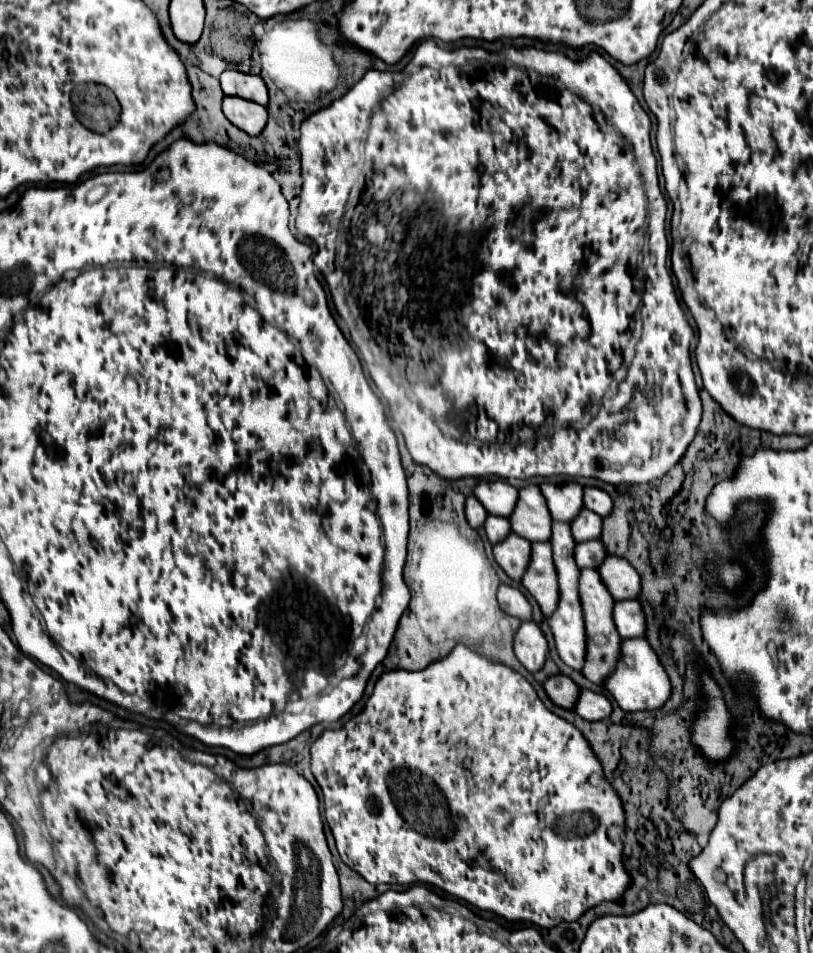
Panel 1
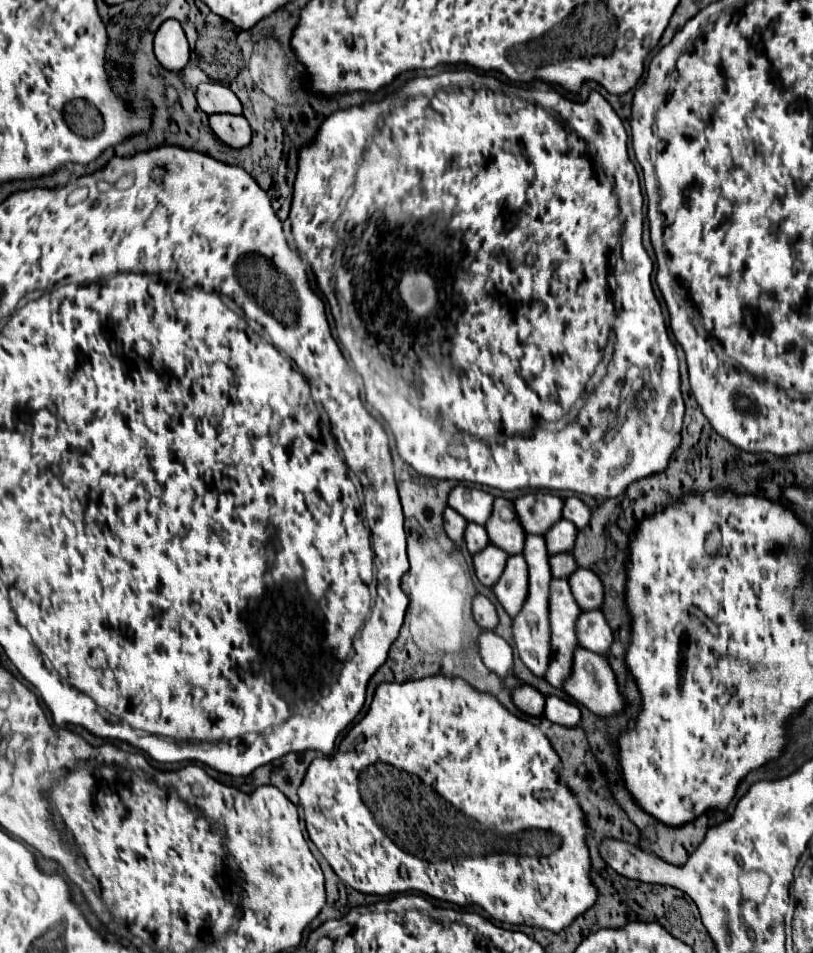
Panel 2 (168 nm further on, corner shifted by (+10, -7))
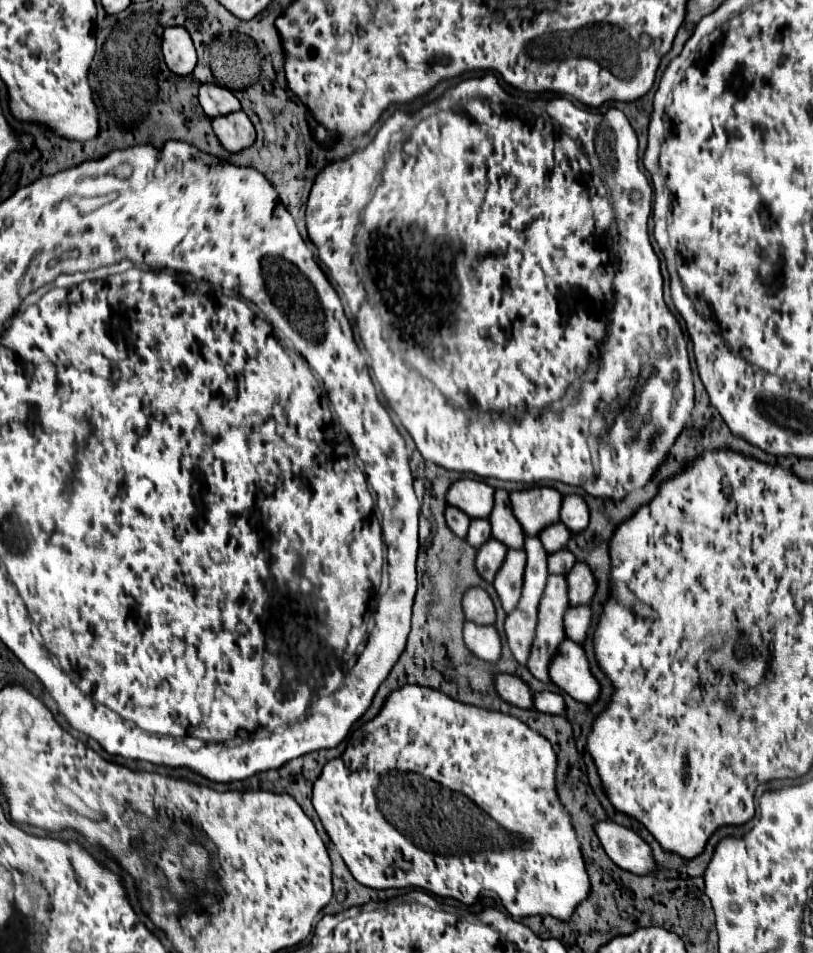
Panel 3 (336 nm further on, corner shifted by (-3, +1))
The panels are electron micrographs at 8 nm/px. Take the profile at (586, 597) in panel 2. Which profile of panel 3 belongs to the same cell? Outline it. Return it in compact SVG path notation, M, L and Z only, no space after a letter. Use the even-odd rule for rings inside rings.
M574 563L574 567L566 575L566 583L568 583L570 605L574 607L588 605L592 601L596 591L596 581L590 567L586 567L586 563Z

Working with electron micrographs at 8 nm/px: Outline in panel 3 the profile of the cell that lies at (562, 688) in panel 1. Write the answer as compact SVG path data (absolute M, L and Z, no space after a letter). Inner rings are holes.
M498 673L494 679L494 689L498 691L498 695L502 695L502 699L506 699L506 703L528 709L534 707L532 705L532 691L528 689L528 685L516 677L516 675L506 675L506 673Z

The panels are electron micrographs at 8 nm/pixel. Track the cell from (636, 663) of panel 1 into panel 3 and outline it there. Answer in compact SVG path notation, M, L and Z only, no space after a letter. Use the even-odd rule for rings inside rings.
M570 639L558 647L558 655L550 661L550 681L576 701L592 703L598 697L598 681L590 673L586 655Z

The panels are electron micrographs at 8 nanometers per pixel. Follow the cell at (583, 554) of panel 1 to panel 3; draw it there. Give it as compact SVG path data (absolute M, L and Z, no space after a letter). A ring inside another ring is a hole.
M568 549L556 551L554 555L548 555L548 573L566 575L574 563L576 563L576 559Z

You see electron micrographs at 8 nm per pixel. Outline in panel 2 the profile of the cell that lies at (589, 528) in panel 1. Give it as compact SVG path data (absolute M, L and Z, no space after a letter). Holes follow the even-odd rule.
M567 519L557 521L557 523L545 533L545 541L547 541L547 551L549 551L549 555L571 551L575 539L577 539L577 527L573 527L573 523L569 523Z

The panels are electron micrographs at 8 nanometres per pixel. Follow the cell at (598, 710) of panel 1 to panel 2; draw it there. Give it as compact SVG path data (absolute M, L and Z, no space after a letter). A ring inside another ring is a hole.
M549 697L545 703L545 717L563 727L575 727L581 721L581 709L559 697Z

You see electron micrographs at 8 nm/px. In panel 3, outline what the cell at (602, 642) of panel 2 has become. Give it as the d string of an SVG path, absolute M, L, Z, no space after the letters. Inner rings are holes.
M570 607L566 609L564 615L564 627L566 627L566 637L572 639L574 643L582 643L586 639L586 631L590 627L590 607Z

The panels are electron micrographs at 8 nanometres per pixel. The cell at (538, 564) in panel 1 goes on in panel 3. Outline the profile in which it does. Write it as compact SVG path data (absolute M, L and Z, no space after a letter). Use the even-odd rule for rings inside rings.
M508 549L506 559L502 567L496 573L494 579L494 589L498 593L498 599L502 603L502 609L506 613L514 611L520 593L522 593L522 575L524 575L524 565L526 565L526 553L518 549Z

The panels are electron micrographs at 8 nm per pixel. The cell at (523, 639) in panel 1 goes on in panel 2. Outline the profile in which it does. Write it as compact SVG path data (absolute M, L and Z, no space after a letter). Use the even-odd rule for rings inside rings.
M487 631L479 637L481 645L481 657L485 659L485 665L495 671L501 677L507 677L513 673L513 647L499 637L493 631Z

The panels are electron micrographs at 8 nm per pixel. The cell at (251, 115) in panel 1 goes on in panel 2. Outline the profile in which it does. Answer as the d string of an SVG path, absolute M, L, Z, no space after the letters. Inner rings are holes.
M211 115L209 125L229 147L241 149L251 141L251 127L243 115Z

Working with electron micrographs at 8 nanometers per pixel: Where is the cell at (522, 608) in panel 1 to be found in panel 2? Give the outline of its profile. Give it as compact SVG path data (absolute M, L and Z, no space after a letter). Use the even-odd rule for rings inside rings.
M477 595L473 599L473 617L475 621L485 627L485 629L495 629L499 625L499 615L497 615L497 607L491 603L491 599L487 599L485 595Z

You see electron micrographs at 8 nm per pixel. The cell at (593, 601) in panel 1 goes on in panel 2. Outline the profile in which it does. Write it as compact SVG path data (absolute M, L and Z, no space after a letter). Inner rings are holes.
M553 579L551 581L549 611L551 611L553 663L549 665L545 679L551 685L561 687L573 671L573 649L579 647L575 625L583 613L581 607L577 607L577 601L573 599L567 579Z

